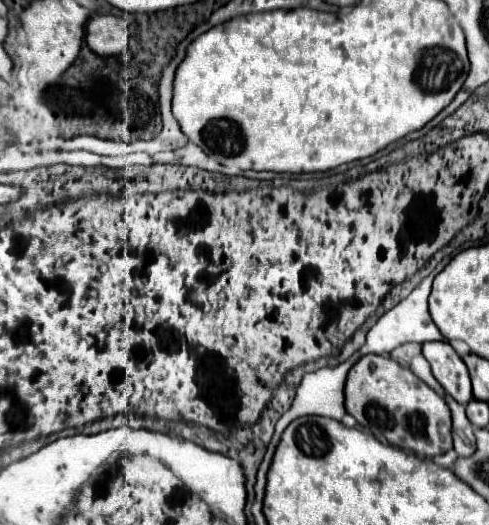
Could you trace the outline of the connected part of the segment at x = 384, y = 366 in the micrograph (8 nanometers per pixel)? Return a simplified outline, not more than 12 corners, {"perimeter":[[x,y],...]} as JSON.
{"perimeter":[[378,354],[348,372],[346,412],[420,456],[452,448],[444,398]]}

